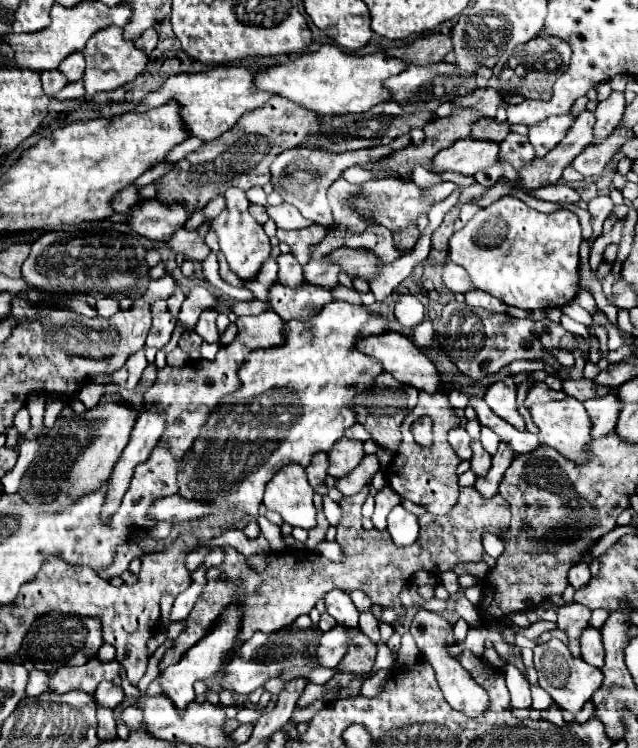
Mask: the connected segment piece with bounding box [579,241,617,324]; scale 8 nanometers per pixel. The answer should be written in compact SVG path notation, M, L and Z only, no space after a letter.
M583 241L580 245L579 255L580 255L580 286L583 286L584 289L589 290L591 294L593 294L593 298L595 298L595 302L597 302L597 306L607 314L607 318L615 324L617 322L617 308L613 308L609 302L607 302L607 298L605 298L605 294L603 294L603 290L601 290L601 280L599 278L593 278L591 276L591 272L589 272L589 241Z

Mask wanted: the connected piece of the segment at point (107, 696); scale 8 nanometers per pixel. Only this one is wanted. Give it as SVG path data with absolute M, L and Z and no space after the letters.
M101 682L93 694L93 698L97 700L99 706L107 706L107 708L115 708L119 702L123 702L125 694L123 688L113 684L113 682Z

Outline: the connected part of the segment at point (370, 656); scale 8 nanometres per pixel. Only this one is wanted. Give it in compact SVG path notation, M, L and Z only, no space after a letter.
M357 632L355 638L349 642L349 650L339 662L341 672L371 672L377 656L377 644L363 632Z

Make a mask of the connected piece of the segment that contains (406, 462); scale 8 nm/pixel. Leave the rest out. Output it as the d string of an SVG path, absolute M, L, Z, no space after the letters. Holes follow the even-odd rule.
M419 392L417 406L405 416L405 420L401 424L401 432L403 432L401 446L385 470L389 486L401 498L407 498L407 500L423 506L431 514L447 514L455 506L457 496L459 496L459 484L457 484L459 456L453 452L453 448L447 442L447 430L457 426L457 424L459 424L459 418L455 418L453 408L451 408L451 404L443 392L437 392L433 396L429 396L427 392ZM423 414L431 416L431 420L433 420L433 444L431 444L431 448L421 448L413 440L411 430L409 430L413 420L417 420Z

